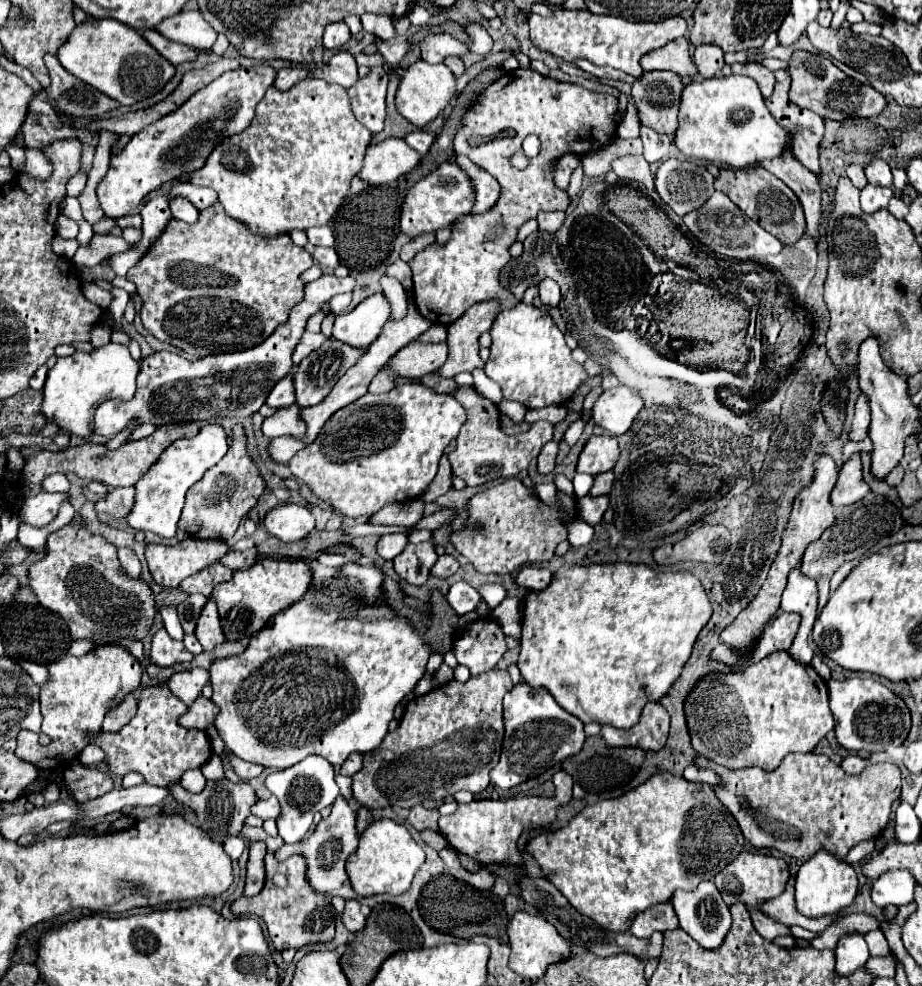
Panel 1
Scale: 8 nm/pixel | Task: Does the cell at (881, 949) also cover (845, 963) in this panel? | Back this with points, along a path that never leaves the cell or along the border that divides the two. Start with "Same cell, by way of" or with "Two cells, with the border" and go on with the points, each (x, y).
Two cells, with the border (865, 935), (864, 938), (866, 939), (869, 948), (869, 953), (871, 955)

